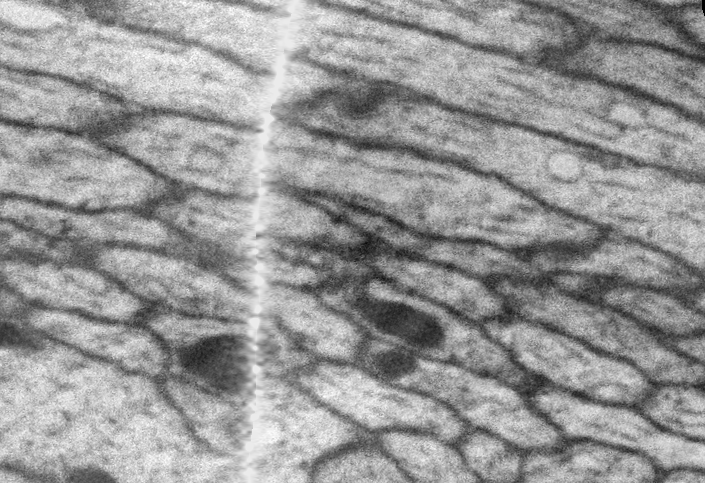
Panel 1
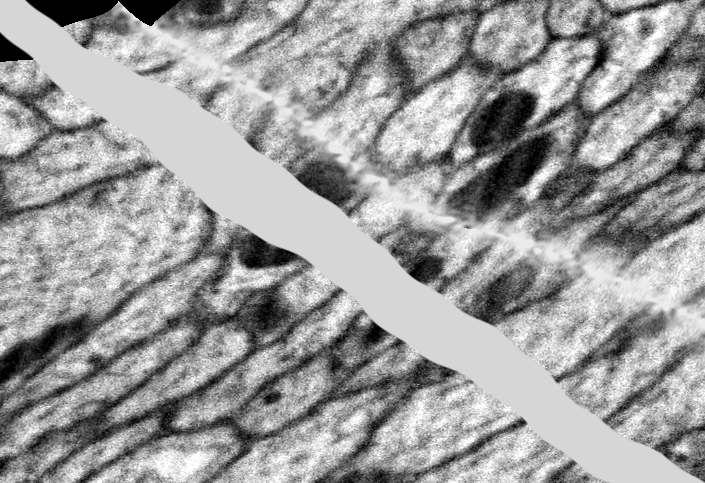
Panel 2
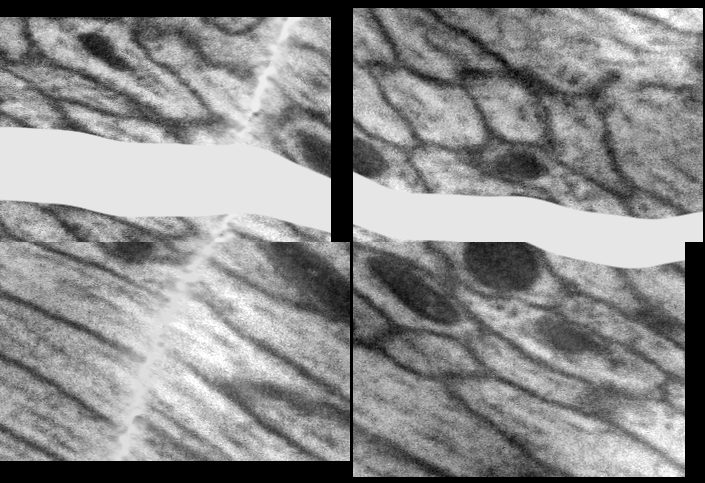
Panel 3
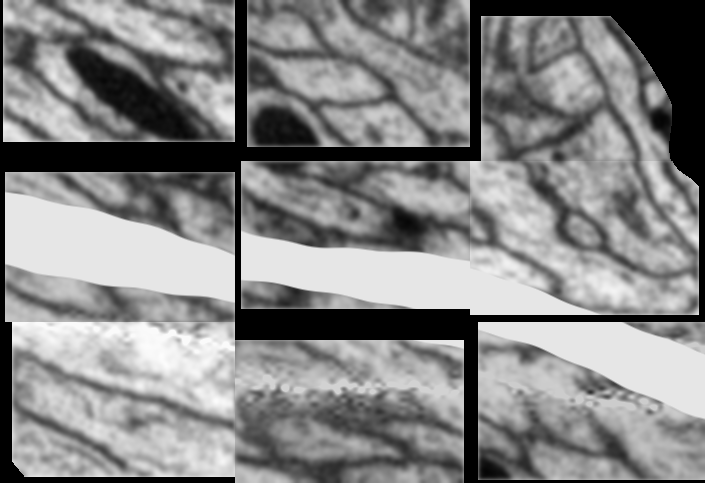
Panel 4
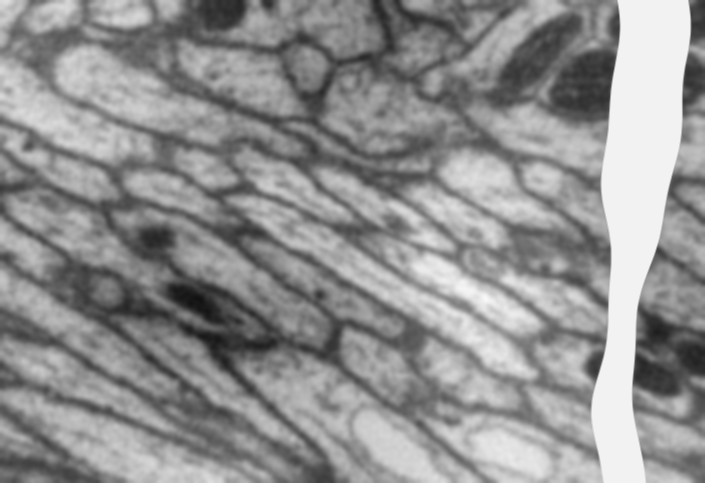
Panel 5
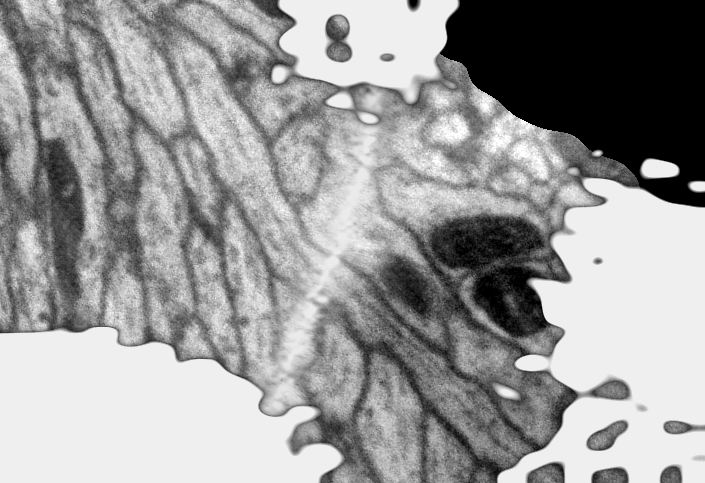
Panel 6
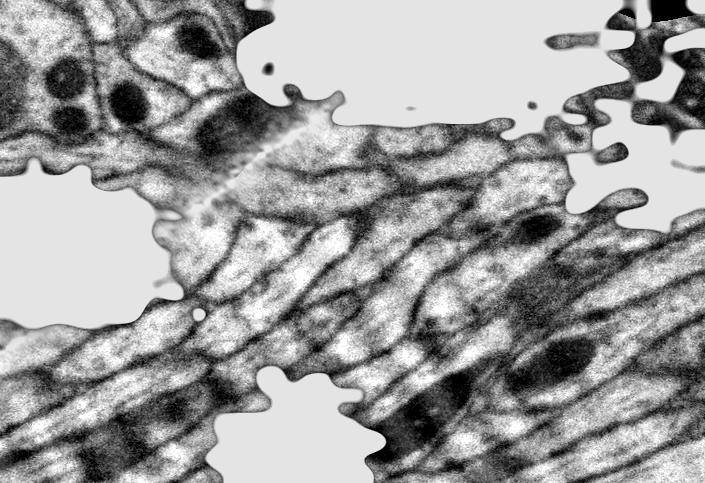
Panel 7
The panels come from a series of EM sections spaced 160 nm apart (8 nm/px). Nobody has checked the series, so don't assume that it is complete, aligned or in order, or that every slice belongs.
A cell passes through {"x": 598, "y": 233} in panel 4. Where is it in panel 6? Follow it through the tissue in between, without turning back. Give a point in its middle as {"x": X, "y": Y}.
{"x": 296, "y": 150}

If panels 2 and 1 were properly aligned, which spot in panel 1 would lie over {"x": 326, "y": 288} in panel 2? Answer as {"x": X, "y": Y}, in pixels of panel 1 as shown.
{"x": 223, "y": 293}

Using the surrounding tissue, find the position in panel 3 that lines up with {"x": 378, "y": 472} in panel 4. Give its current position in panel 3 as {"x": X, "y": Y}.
{"x": 226, "y": 276}

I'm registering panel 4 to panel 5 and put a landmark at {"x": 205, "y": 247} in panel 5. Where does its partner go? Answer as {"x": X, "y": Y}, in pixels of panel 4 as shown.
{"x": 441, "y": 475}

